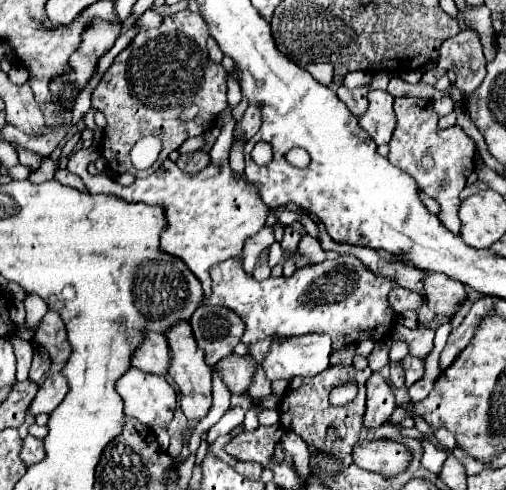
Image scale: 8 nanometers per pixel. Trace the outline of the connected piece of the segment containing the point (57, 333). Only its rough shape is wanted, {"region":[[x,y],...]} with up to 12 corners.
{"region":[[49,310],[33,344],[47,348],[53,362],[69,358],[65,324]]}

